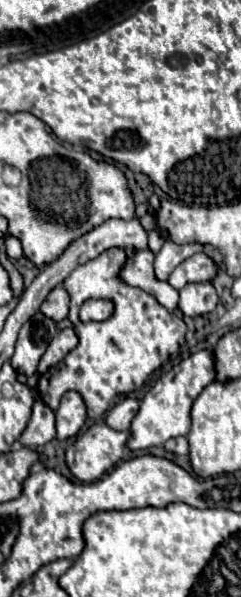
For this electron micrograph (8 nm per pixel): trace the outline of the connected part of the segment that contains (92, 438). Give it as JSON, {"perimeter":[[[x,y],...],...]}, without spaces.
{"perimeter":[[[96,422],[66,450],[66,464],[82,482],[100,480],[124,458],[124,448],[130,436],[130,430],[118,432],[112,430],[106,422]]]}

